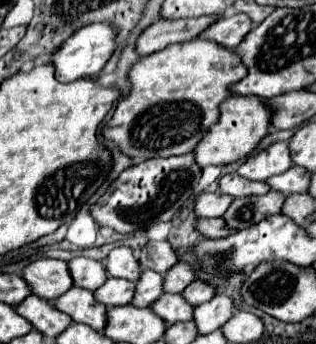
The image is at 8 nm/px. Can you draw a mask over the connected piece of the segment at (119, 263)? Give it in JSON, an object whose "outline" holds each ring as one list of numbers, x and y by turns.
{"outline":[[115,247,105,259,105,269,107,269,109,277,127,279,127,281,133,281,133,283,141,275,139,261,137,261,137,257,133,255,133,251,129,247]]}

